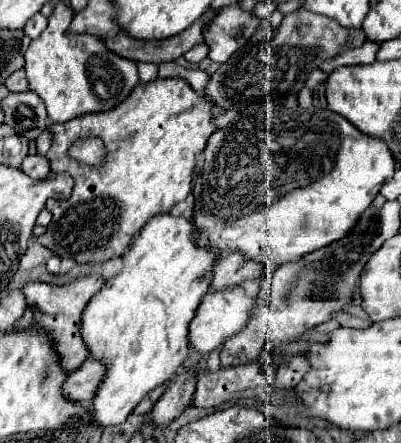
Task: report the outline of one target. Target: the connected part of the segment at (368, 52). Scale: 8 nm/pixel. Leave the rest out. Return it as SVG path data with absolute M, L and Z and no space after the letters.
M364 42L360 48L344 50L344 54L332 58L332 62L324 62L320 66L324 72L332 72L338 66L354 66L354 64L372 64L376 60L376 52L380 50L378 42Z

